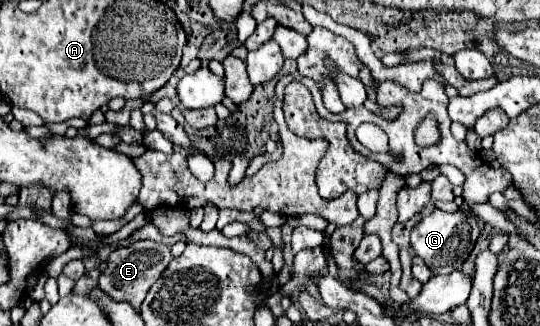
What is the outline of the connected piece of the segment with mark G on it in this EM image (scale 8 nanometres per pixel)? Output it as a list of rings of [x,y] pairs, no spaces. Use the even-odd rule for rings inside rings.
[[[433,209],[411,229],[411,249],[429,267],[433,267],[433,273],[441,273],[441,271],[447,273],[451,269],[459,269],[459,265],[469,255],[469,249],[473,247],[477,237],[479,237],[479,225],[475,217],[469,217],[463,211],[445,213],[445,211]]]

